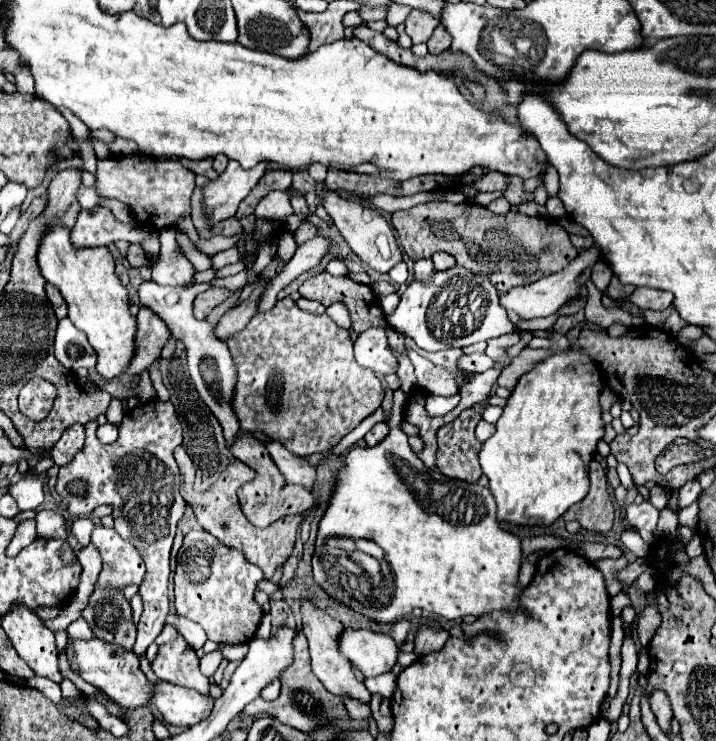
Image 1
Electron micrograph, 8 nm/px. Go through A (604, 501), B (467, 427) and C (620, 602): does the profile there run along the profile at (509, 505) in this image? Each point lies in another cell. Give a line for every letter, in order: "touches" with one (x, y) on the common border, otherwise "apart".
A: touches (585, 494)
B: touches (478, 459)
C: apart

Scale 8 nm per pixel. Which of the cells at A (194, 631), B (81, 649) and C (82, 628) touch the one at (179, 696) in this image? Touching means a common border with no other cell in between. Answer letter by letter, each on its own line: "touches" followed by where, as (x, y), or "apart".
A: apart
B: touches (152, 694)
C: apart

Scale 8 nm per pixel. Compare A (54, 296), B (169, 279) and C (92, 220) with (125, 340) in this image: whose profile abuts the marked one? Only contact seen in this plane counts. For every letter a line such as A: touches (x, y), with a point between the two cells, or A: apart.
A: touches (61, 295)
B: apart
C: touches (83, 247)

